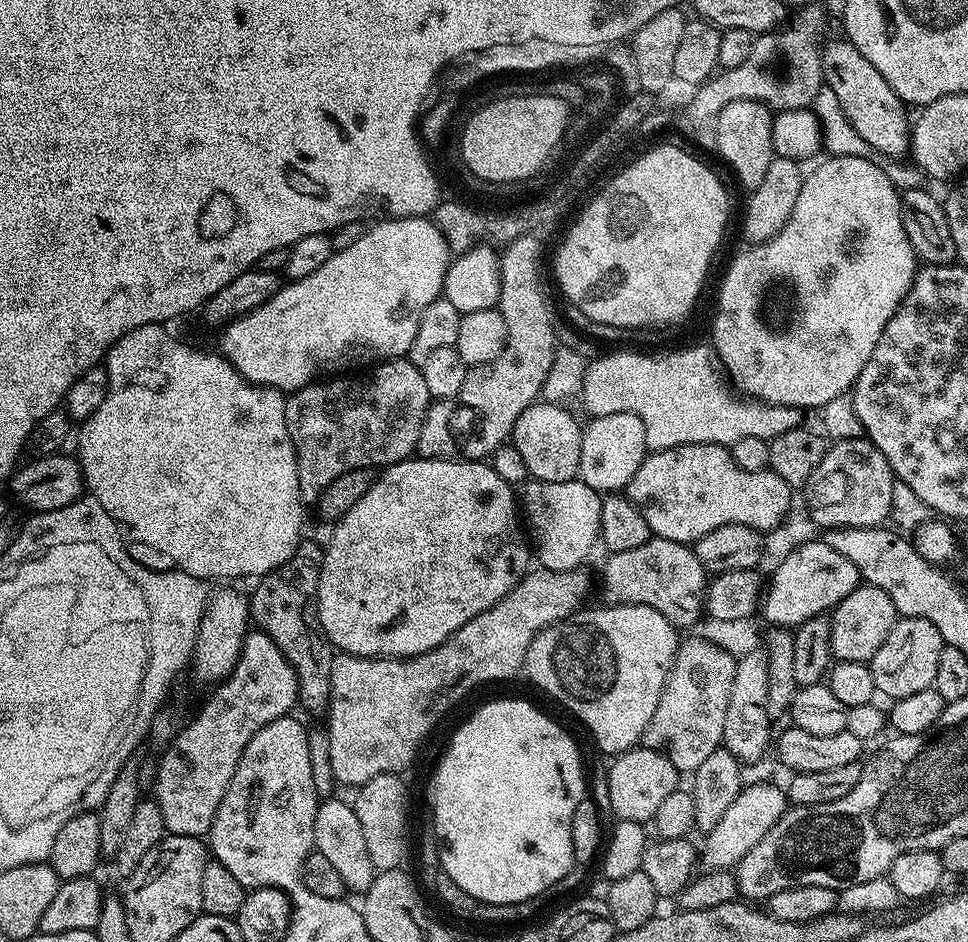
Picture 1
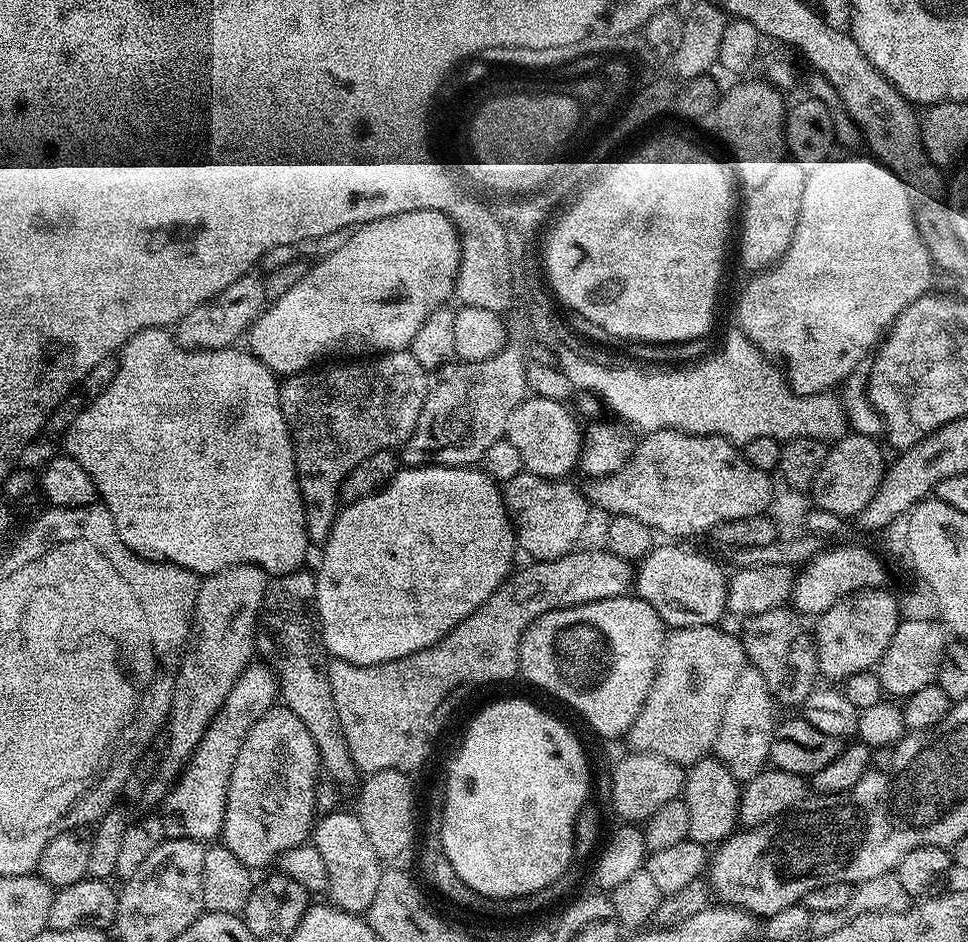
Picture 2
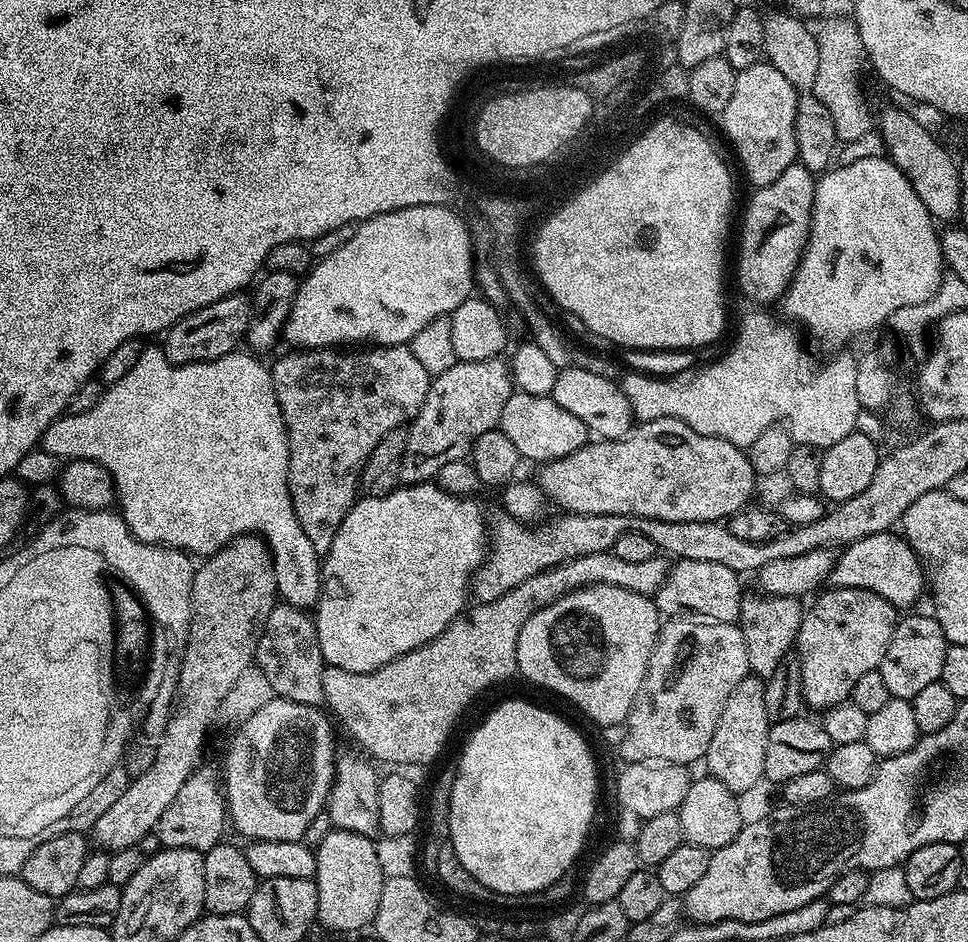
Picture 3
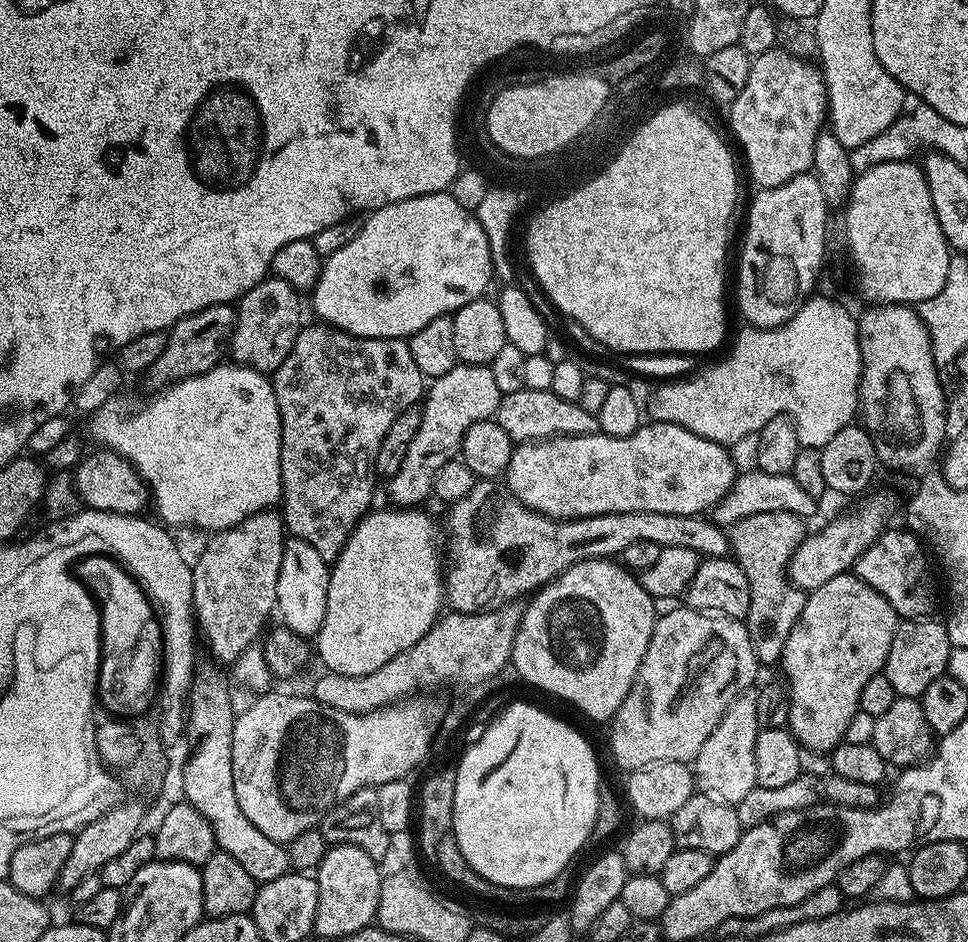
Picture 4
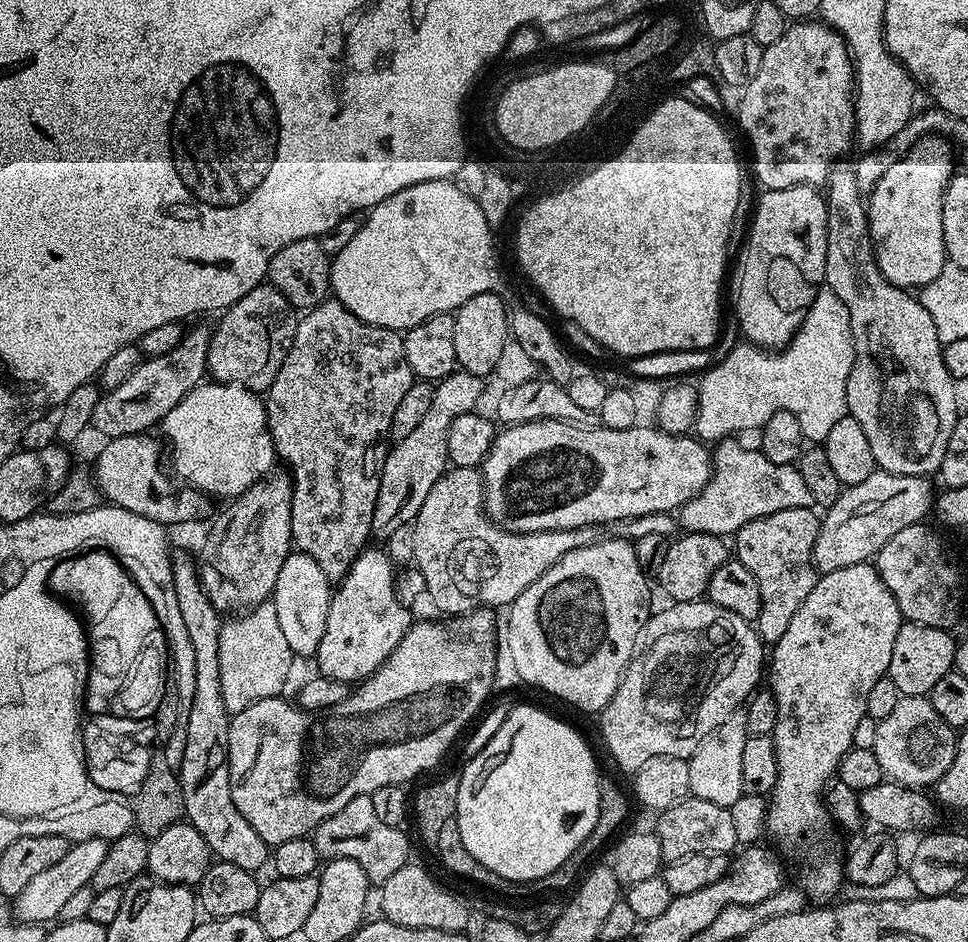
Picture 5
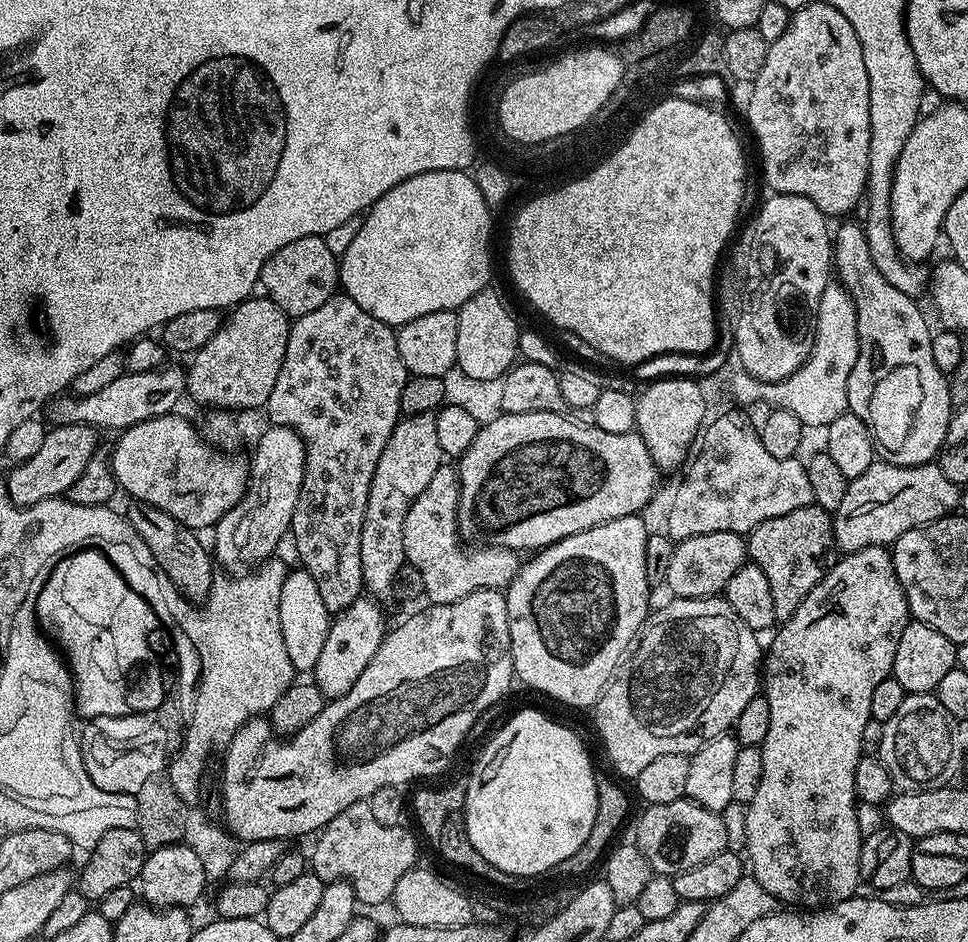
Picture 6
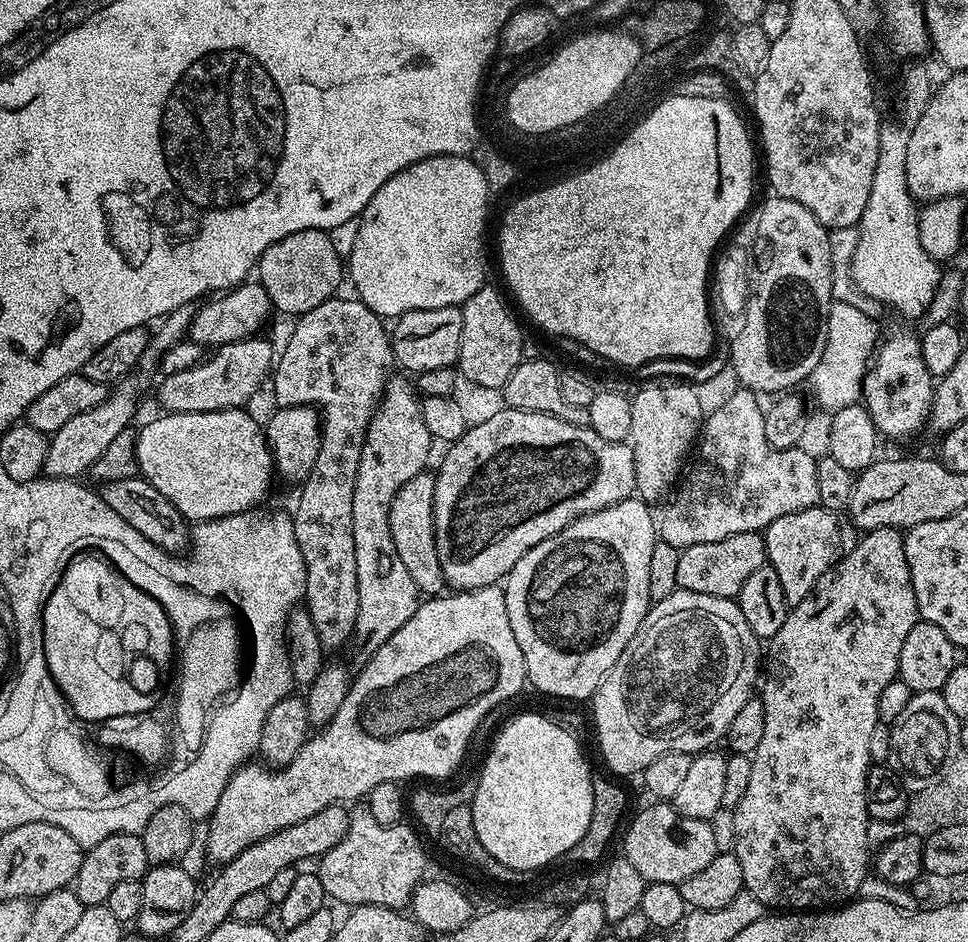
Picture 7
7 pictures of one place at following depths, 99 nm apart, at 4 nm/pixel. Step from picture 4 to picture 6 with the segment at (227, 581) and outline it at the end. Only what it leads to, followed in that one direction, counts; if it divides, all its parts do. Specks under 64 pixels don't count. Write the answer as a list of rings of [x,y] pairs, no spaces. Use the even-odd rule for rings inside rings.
[[[273,424],[265,427],[265,432],[256,440],[256,449],[250,455],[248,466],[248,485],[244,496],[220,521],[214,526],[216,532],[216,548],[214,547],[214,560],[220,564],[225,573],[244,574],[255,569],[273,555],[272,552],[289,535],[292,519],[294,518],[294,506],[298,506],[298,494],[302,490],[302,478],[306,470],[306,450],[302,438],[295,428],[287,428],[281,424]]]

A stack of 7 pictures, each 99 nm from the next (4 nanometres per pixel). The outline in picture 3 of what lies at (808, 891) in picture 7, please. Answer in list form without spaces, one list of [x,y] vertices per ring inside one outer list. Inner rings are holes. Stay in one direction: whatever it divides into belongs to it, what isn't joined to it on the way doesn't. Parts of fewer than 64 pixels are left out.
[[[829,587],[827,591],[821,591],[811,601],[812,608],[810,604],[804,613],[794,645],[802,666],[804,702],[809,709],[827,710],[845,703],[851,697],[854,682],[862,674],[879,669],[898,619],[892,603],[870,590]]]

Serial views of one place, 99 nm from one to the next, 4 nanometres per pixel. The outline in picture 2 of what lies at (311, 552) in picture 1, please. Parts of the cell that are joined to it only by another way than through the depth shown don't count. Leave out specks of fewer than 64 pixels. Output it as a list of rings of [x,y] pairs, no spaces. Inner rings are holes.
[[[301,570],[269,579],[256,629],[255,651],[275,674],[283,707],[302,718],[302,726],[310,730],[327,779],[340,786],[350,783],[358,776],[358,769],[350,758],[350,746],[342,722],[338,722],[338,706],[334,706],[334,694],[330,690],[330,657],[324,649],[316,619],[316,577],[311,571]]]

